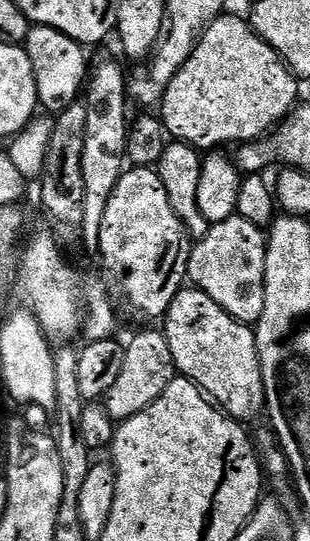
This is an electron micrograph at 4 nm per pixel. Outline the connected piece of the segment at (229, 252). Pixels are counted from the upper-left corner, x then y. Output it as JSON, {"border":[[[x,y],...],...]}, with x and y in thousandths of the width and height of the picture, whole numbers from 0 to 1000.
{"border":[[[755,396],[684,416],[674,431],[619,453],[606,523],[674,545],[732,582],[755,584],[774,599],[826,601],[855,564],[858,449],[858,431],[781,399]]]}

